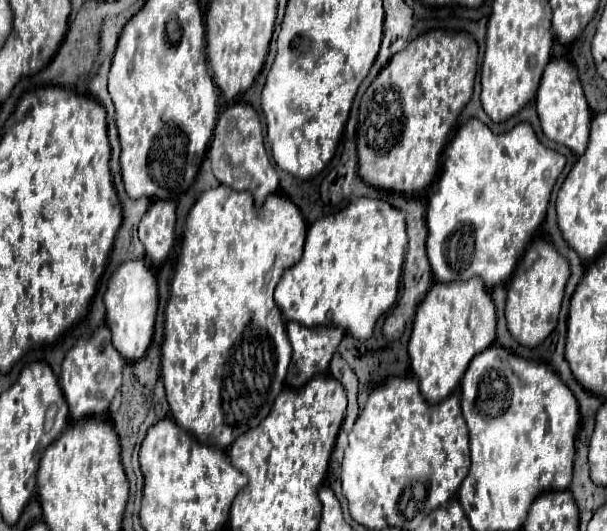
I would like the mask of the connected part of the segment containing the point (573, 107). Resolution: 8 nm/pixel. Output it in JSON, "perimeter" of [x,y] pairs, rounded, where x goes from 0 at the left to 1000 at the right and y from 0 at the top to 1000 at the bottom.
{"perimeter":[[[921,107],[921,111],[904,115],[904,122],[895,137],[881,194],[885,194],[885,213],[888,213],[895,250],[908,266],[937,277],[947,292],[957,292],[967,281],[967,266],[970,266],[974,209],[970,209],[970,198],[964,190],[957,153],[951,145],[951,130],[937,111]]]}

